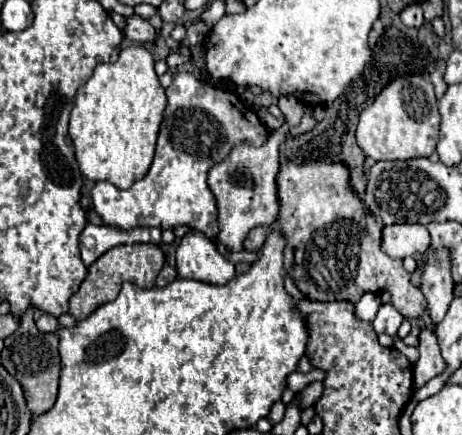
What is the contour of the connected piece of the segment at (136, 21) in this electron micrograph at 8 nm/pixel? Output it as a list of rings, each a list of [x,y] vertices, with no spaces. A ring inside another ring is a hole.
[[[132,14],[126,18],[126,26],[124,26],[124,36],[136,42],[152,42],[156,38],[154,28],[148,24],[148,20],[140,18],[138,14]]]

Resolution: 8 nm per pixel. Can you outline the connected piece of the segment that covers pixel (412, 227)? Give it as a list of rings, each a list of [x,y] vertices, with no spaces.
[[[392,224],[382,232],[382,248],[392,258],[422,254],[430,246],[430,232],[422,224]]]

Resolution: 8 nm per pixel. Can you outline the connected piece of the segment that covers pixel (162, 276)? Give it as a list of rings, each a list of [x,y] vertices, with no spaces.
[[[166,264],[166,266],[160,270],[158,278],[156,278],[156,286],[166,286],[168,282],[172,282],[172,280],[176,280],[176,278],[178,278],[176,268],[170,266],[170,264]]]

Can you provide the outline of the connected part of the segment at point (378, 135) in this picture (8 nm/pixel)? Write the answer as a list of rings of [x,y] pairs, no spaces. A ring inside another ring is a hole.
[[[406,76],[396,78],[382,90],[382,94],[360,114],[356,140],[358,146],[364,150],[366,156],[372,160],[410,160],[410,158],[428,158],[436,150],[436,132],[440,126],[440,114],[438,114],[438,102],[434,98],[434,86],[424,80],[422,76]]]

